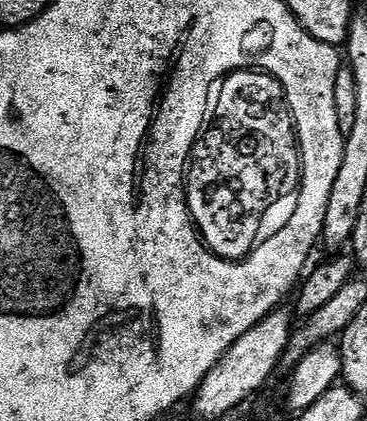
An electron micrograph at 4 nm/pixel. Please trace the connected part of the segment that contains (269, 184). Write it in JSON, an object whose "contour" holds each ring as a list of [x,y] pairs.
{"contour":[[[236,68],[222,80],[215,81],[207,94],[207,115],[203,121],[203,128],[195,144],[191,148],[189,169],[185,174],[185,189],[187,192],[187,208],[191,211],[191,221],[199,231],[204,243],[221,258],[242,260],[259,245],[260,242],[269,240],[273,235],[286,231],[289,220],[297,208],[299,187],[301,185],[301,159],[299,144],[295,136],[295,123],[292,119],[283,86],[273,75],[260,72],[258,69]]]}

